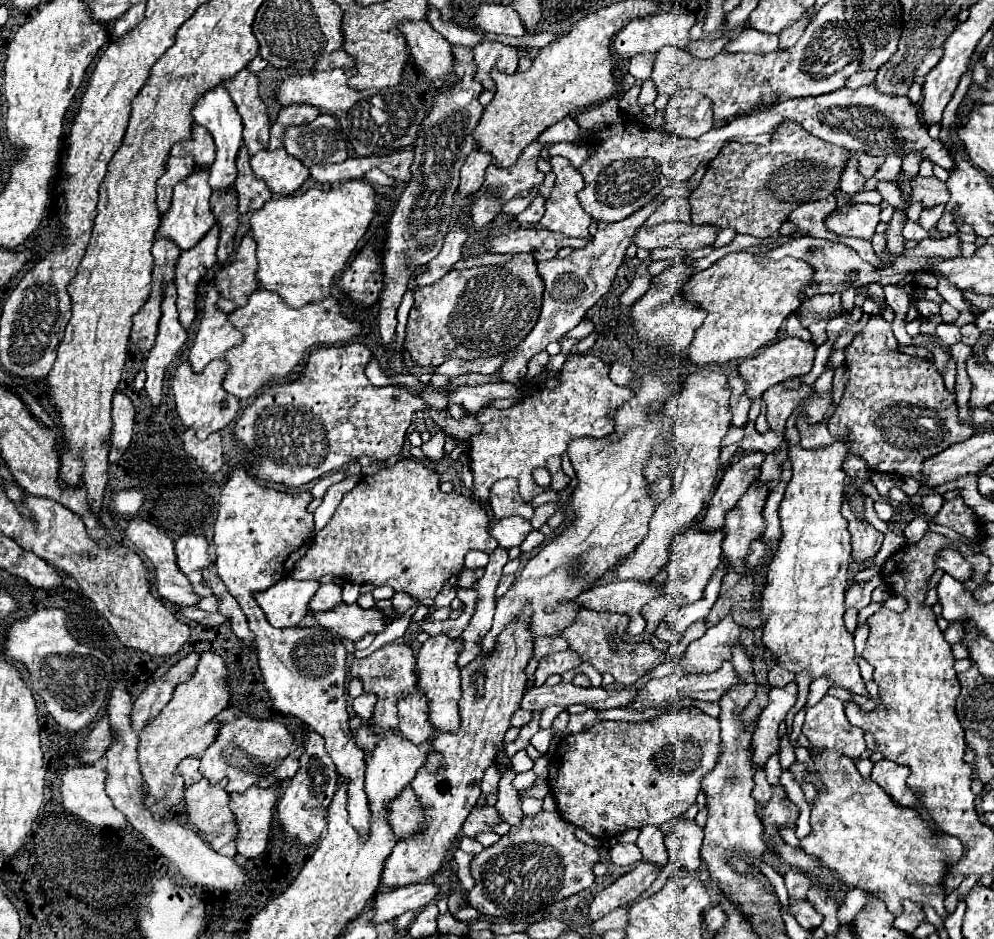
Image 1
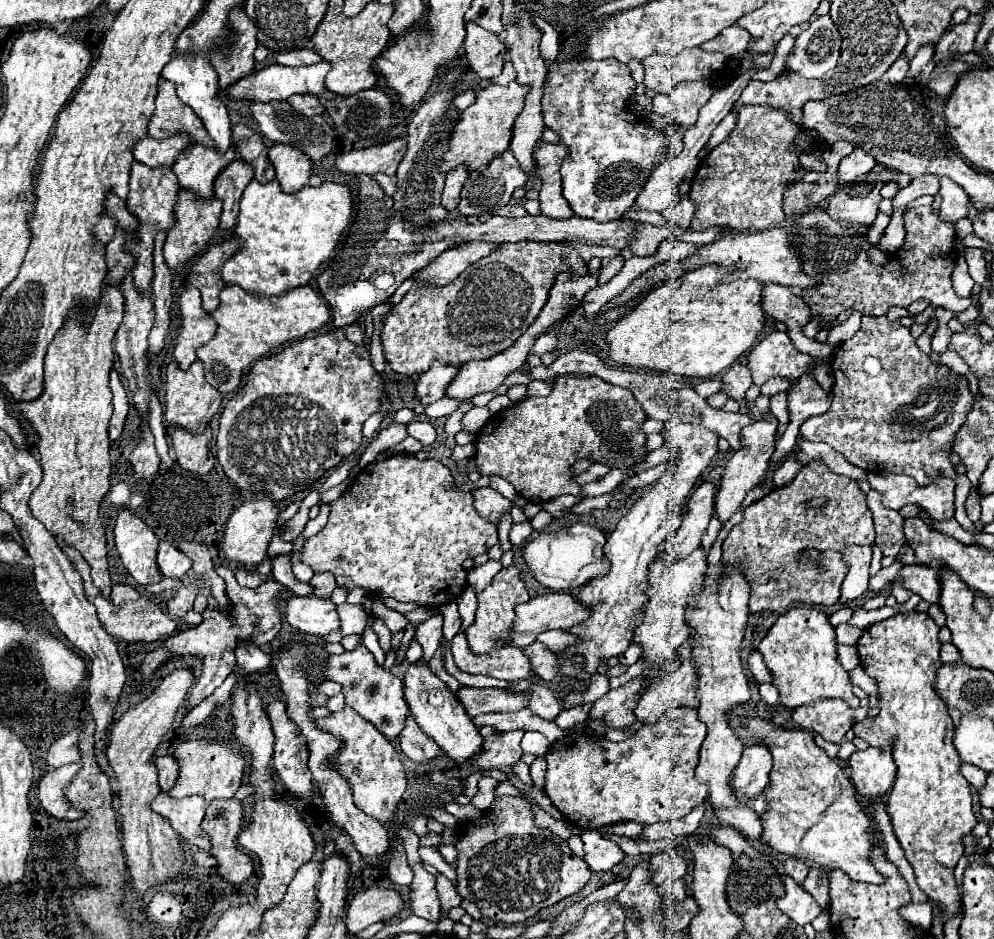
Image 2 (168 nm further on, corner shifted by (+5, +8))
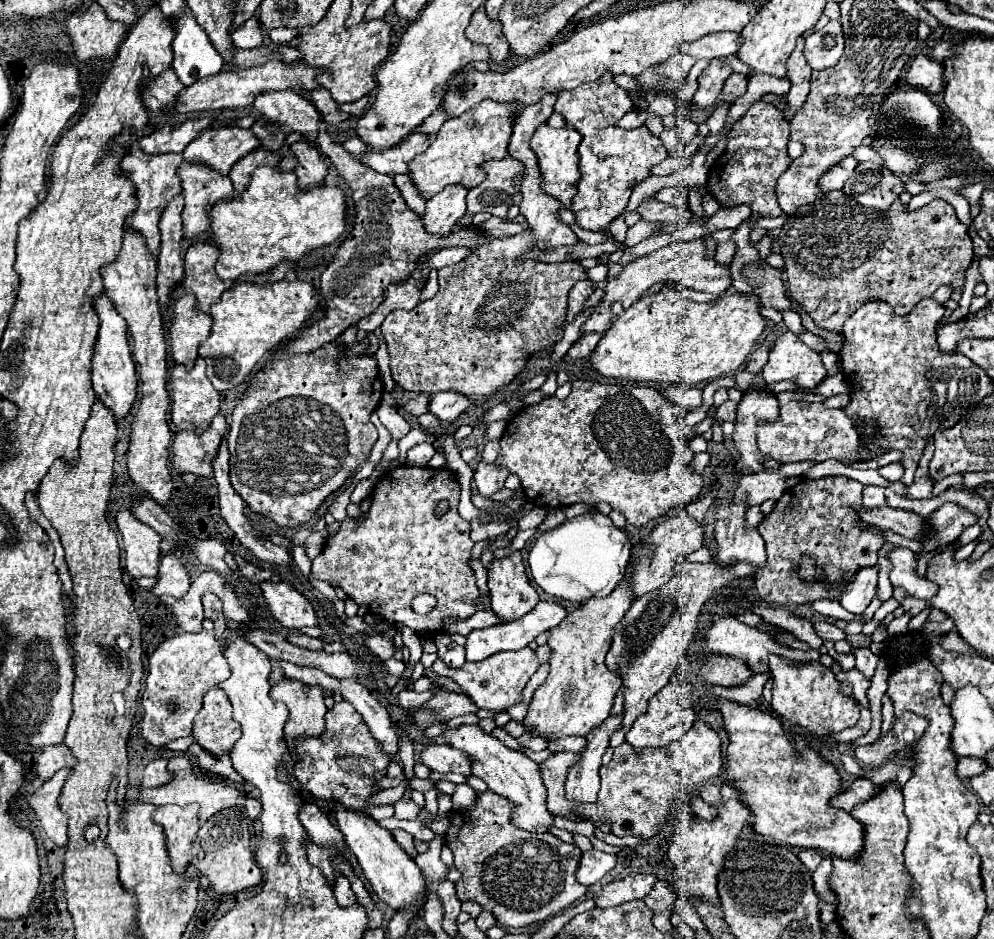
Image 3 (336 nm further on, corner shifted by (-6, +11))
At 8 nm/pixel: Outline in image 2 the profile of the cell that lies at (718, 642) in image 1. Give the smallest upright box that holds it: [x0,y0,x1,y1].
[635,639,697,723]

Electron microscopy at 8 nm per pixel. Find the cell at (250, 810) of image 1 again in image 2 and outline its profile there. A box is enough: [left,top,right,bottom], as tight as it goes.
[203,799,253,883]

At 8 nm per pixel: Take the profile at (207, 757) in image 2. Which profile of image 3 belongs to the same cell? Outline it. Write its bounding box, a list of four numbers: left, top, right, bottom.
[138,756,240,822]

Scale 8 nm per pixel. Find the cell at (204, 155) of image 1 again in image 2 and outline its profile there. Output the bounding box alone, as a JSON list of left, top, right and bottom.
[149,79,213,147]

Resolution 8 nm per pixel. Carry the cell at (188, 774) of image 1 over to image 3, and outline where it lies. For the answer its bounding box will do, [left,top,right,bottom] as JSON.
[140,758,170,788]

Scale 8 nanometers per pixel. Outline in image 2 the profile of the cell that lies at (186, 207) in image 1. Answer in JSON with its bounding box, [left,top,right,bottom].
[171,143,235,199]

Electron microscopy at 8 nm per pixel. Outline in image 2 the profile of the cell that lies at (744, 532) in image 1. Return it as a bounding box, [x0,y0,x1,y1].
[715,417,777,525]

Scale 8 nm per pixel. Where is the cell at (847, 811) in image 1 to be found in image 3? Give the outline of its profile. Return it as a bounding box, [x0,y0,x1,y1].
[714,700,864,858]

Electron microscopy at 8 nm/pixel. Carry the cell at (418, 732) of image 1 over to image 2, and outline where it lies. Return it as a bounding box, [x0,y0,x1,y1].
[399,715,441,763]

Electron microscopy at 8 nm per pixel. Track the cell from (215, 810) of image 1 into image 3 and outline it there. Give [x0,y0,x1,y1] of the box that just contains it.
[152,804,200,874]

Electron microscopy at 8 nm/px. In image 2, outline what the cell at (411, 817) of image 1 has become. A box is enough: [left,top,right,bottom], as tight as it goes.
[317,707,407,823]

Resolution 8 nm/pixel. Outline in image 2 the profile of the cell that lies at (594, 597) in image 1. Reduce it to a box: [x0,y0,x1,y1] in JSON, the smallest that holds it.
[511,591,589,647]

